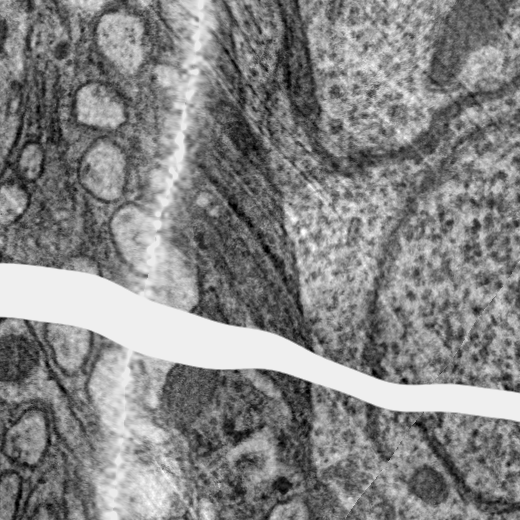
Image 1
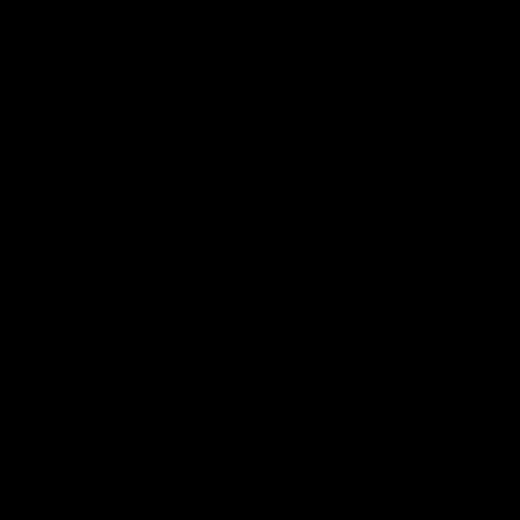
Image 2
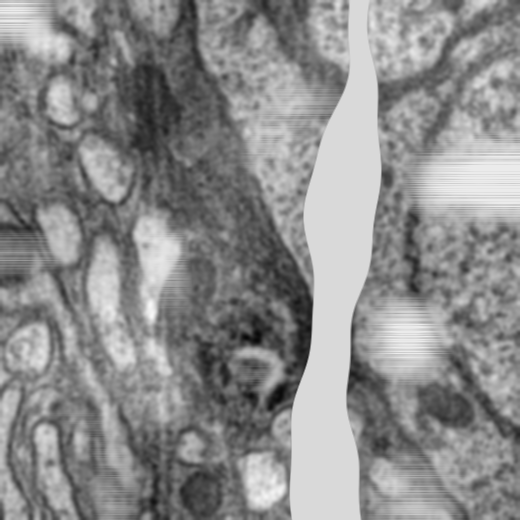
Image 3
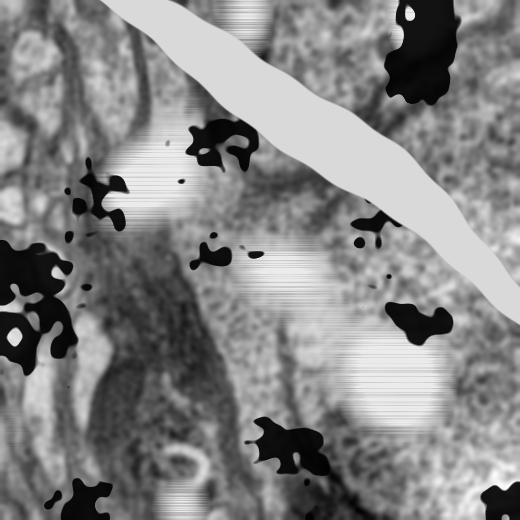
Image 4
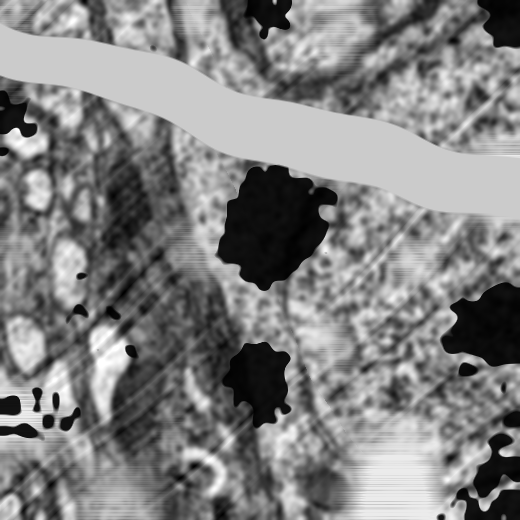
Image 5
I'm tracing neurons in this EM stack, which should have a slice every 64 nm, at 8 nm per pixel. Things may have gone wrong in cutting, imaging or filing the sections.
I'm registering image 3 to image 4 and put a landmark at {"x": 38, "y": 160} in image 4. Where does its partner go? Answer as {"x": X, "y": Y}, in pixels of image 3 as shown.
{"x": 82, "y": 62}

